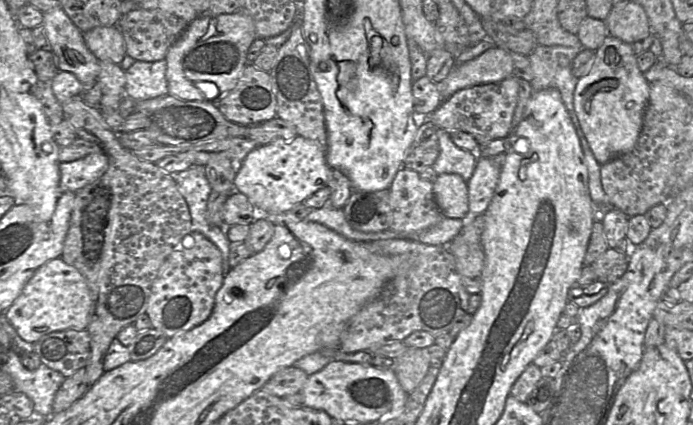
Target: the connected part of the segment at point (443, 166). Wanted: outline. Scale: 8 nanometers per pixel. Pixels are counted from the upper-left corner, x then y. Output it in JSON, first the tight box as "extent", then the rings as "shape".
{"extent":[431,128,477,182],"shape":[[[437,128],[437,138],[439,145],[439,155],[431,166],[437,175],[453,173],[460,175],[466,182],[471,178],[477,155],[474,152],[457,147],[448,132]]]}

